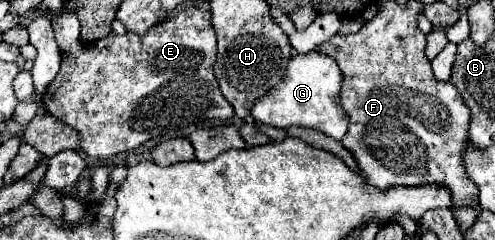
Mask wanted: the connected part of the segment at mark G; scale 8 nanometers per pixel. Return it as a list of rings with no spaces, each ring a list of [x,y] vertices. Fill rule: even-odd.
[[[317,51],[295,55],[287,65],[287,73],[283,81],[253,103],[251,117],[255,119],[255,123],[283,127],[283,129],[291,125],[313,127],[341,141],[349,125],[349,115],[343,111],[337,95],[341,89],[341,81],[343,81],[343,75],[331,57]]]

